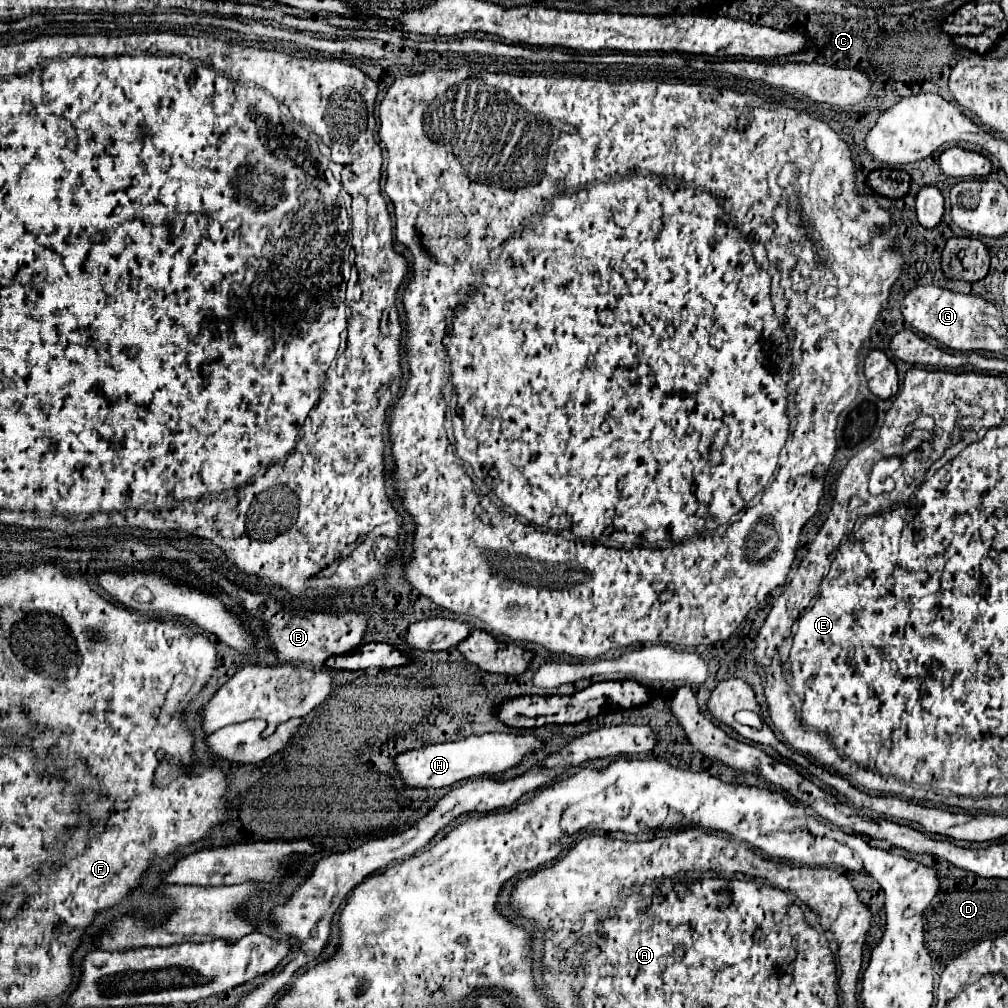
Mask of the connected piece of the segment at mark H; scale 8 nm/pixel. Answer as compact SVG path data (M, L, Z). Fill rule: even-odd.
M484 733L484 735L470 735L462 741L454 743L440 743L440 745L428 745L424 749L414 749L406 751L396 757L396 767L402 773L402 779L406 785L412 787L450 787L452 783L460 783L466 779L474 777L484 777L484 775L502 775L504 771L518 767L528 753L536 753L544 747L544 741L534 737L534 735L508 735L508 733Z

